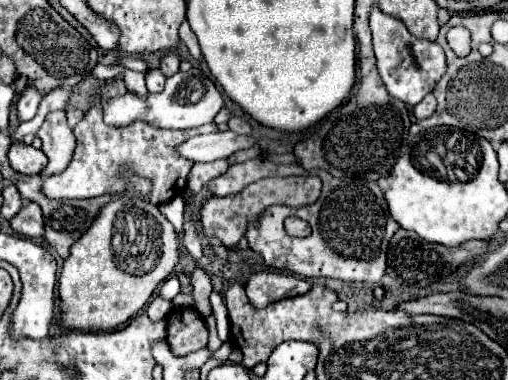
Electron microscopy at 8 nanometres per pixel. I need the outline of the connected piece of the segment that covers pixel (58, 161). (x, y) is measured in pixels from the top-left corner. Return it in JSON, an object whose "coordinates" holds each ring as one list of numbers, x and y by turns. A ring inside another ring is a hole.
{"coordinates":[[51,112,45,118,37,136,43,142,43,152,49,156,49,164,45,166,41,176,53,176,63,172,69,166,75,150,75,136,67,126,65,112]]}

